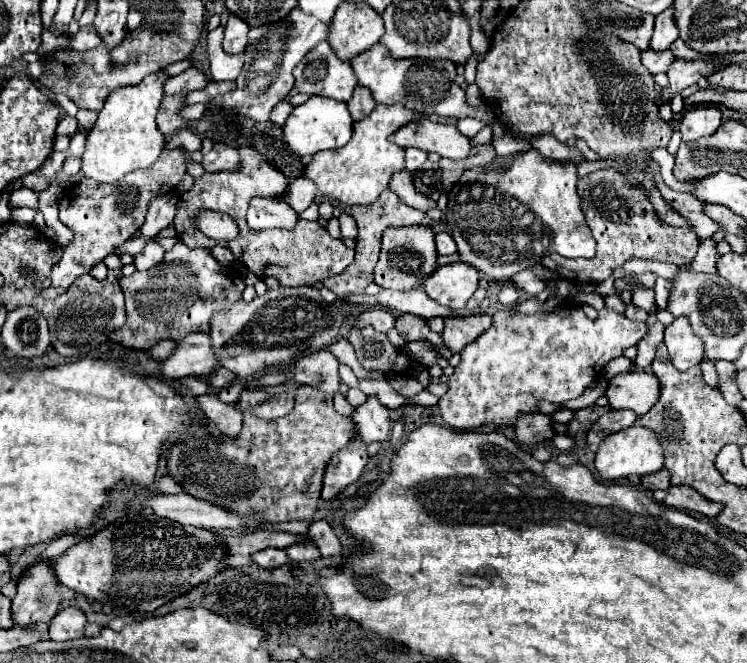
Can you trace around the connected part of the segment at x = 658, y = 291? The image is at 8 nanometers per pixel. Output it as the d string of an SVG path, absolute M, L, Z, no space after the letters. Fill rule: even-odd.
M657 277L653 291L655 291L657 307L659 307L659 309L665 309L665 307L667 307L669 293L671 293L671 281L667 281L667 279L663 279L663 277Z

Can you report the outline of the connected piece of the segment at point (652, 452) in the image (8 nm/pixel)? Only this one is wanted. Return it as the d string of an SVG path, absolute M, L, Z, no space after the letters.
M635 423L627 429L613 433L613 435L607 435L597 449L595 469L607 481L613 481L619 477L629 477L633 473L647 475L647 473L655 473L655 471L663 469L663 447L659 445L657 433L653 433L653 429L647 429L639 423Z

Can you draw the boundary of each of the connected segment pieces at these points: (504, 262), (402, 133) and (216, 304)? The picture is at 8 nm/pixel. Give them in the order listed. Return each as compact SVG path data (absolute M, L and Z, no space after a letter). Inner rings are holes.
M529 149L519 153L509 167L483 165L481 169L467 169L461 181L449 191L445 223L457 243L461 261L475 267L481 275L491 279L511 279L523 269L535 267L549 253L559 253L569 259L593 257L595 239L581 213L577 195L577 169L571 163L549 161Z
M429 117L415 119L403 129L397 129L391 137L391 143L399 147L417 147L427 153L437 153L449 159L465 159L471 151L469 137L459 133L453 123L437 123Z
M179 241L171 251L167 251L159 265L155 265L149 271L135 271L131 277L123 277L119 285L125 295L127 321L119 331L111 335L111 339L131 349L151 349L161 339L183 341L183 337L195 331L209 333L211 315L221 309L231 309L231 305L237 299L241 299L241 293L245 287L243 279L225 275L223 267L213 259L213 255L207 249L189 249L183 241Z

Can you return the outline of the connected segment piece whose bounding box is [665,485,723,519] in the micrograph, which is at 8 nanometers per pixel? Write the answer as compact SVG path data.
M671 487L667 491L667 499L665 499L665 505L667 507L675 507L675 509L681 509L681 511L693 511L693 513L701 513L709 519L715 519L721 511L723 511L723 505L715 503L715 501L707 501L703 495L695 493L695 489L691 487Z

